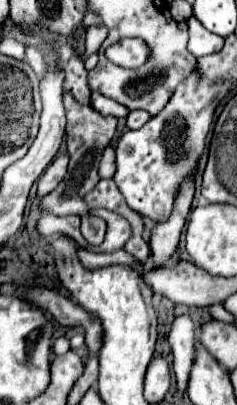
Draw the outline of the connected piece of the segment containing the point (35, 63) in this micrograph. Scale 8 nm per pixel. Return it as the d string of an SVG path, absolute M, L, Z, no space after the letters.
M25 46L25 60L35 68L37 76L43 78L43 74L45 74L45 60L43 60L41 50L35 48L35 46Z

